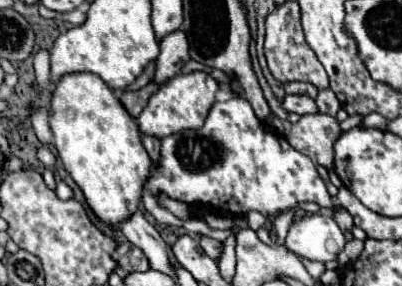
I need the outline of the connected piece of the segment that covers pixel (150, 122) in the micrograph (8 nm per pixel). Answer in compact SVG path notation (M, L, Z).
M193 71L193 73L177 75L169 79L155 95L151 95L149 105L137 117L141 133L163 139L181 129L199 129L205 123L205 117L209 115L209 109L215 103L217 91L219 91L219 83L203 71Z

